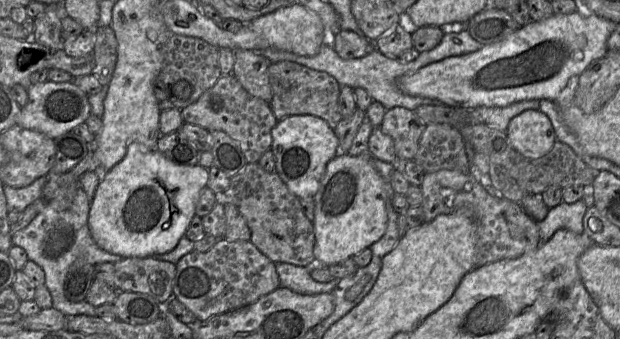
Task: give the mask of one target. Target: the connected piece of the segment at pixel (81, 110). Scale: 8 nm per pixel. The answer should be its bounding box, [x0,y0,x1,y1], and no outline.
[16,81,91,140]

